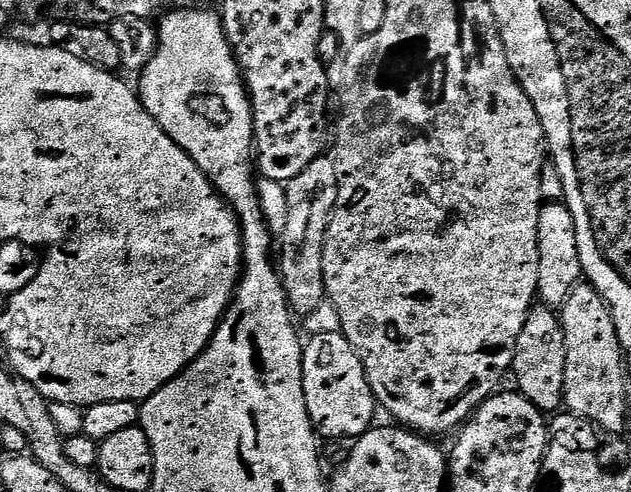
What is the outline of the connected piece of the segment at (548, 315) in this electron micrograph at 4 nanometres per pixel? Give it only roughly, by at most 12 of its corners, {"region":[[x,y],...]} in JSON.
{"region":[[546,304],[528,309],[513,351],[518,393],[563,401],[565,336]]}

